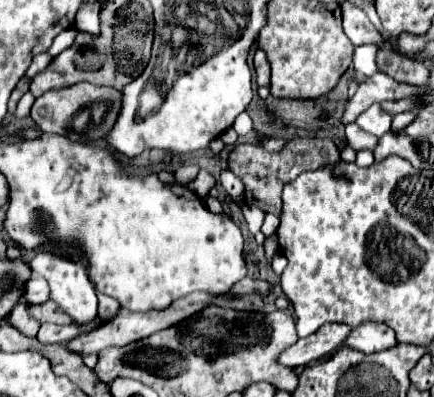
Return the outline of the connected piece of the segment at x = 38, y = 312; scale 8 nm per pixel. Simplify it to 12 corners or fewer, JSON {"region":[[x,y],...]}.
{"region":[[55,302],[41,306],[31,306],[35,314],[41,322],[53,324],[69,324],[63,310]]}

